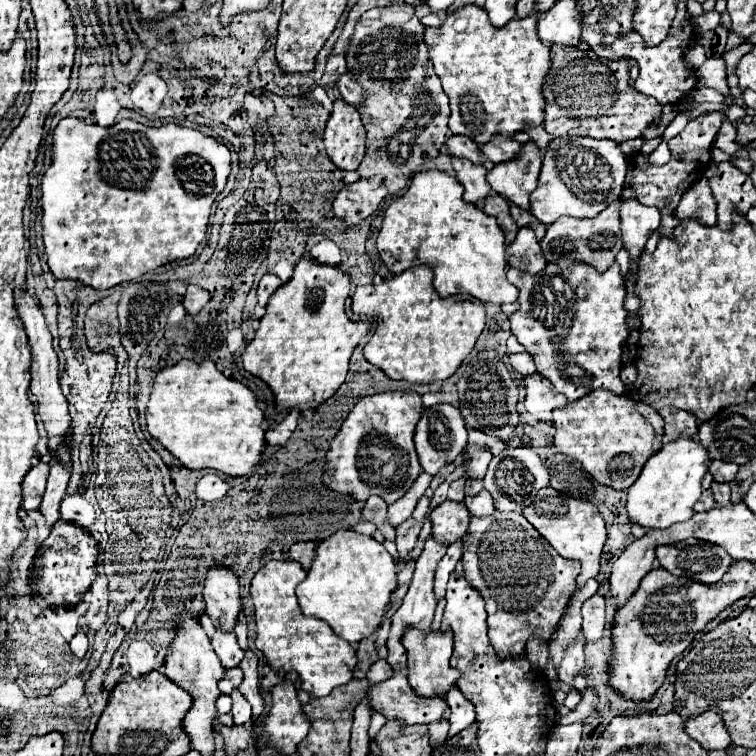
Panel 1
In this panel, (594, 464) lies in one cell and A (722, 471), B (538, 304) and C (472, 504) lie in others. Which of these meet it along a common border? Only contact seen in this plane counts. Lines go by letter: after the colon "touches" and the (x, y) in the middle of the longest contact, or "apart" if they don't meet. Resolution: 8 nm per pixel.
A: apart
B: touches (596, 389)
C: apart

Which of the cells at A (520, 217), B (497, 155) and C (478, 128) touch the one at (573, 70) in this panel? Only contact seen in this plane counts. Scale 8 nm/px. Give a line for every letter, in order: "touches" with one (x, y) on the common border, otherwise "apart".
A: apart
B: apart
C: touches (543, 84)

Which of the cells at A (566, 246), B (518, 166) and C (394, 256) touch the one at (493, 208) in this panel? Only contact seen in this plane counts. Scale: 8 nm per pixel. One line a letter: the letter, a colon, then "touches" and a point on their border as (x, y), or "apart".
A: apart
B: touches (501, 195)
C: touches (496, 220)

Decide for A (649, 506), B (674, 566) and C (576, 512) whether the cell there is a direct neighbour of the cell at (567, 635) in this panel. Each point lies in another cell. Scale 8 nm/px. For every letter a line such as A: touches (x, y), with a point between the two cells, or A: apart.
A: apart
B: apart
C: touches (585, 582)

